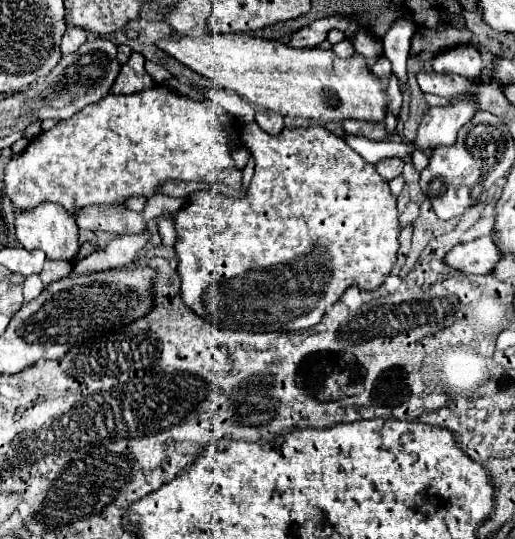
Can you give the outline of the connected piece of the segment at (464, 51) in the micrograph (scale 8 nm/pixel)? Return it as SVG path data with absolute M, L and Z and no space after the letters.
M457 46L435 56L433 70L437 74L459 74L465 78L481 76L483 60L475 46Z

